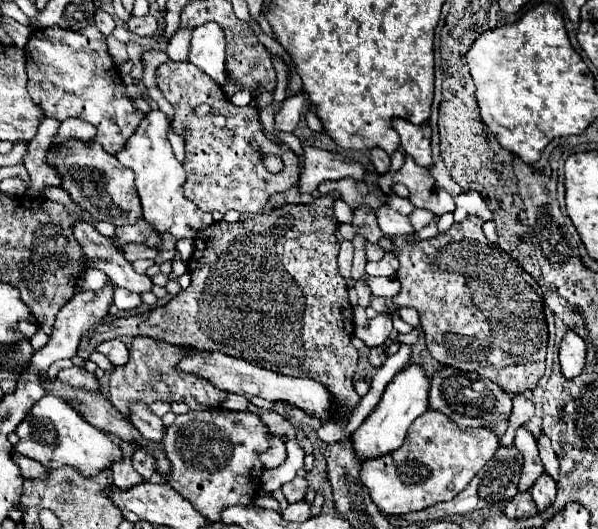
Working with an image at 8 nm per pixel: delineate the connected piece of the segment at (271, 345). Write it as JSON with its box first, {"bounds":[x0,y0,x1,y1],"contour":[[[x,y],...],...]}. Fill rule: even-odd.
{"bounds":[89,193,361,425],"contour":[[[327,193],[315,197],[307,205],[283,205],[237,223],[215,221],[215,225],[209,225],[209,229],[201,229],[201,233],[195,237],[193,255],[187,261],[191,285],[163,307],[99,325],[89,343],[97,347],[99,343],[115,337],[145,335],[181,347],[189,345],[207,351],[223,351],[227,355],[253,361],[275,373],[313,377],[327,385],[333,397],[339,401],[335,423],[347,425],[361,397],[353,389],[353,375],[357,369],[357,351],[351,345],[351,335],[355,329],[353,307],[347,297],[347,283],[337,269],[339,241],[335,235],[337,219],[333,215],[335,199],[337,193]]]}

